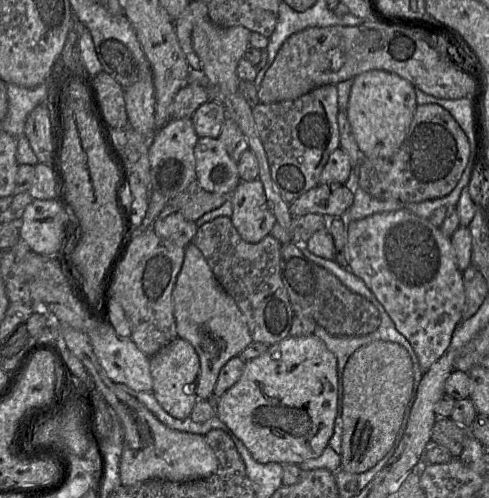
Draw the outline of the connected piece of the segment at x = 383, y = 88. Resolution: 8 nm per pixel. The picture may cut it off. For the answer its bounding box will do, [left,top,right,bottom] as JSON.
[346,70,416,158]

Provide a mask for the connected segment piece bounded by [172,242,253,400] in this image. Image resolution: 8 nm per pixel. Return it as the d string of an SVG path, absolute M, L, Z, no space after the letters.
M192 242L185 247L184 260L172 294L173 312L179 338L188 341L200 360L196 395L208 400L214 395L221 368L253 342L246 318L235 300L215 278L207 260Z

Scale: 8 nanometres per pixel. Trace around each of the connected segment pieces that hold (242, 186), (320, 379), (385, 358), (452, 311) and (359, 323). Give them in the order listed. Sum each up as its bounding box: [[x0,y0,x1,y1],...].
[[230,179,277,243],[214,334,337,464],[340,340,412,473],[347,209,465,373],[280,242,380,336]]

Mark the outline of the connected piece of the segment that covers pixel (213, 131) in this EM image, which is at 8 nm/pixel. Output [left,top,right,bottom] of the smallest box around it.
[191,99,227,138]

